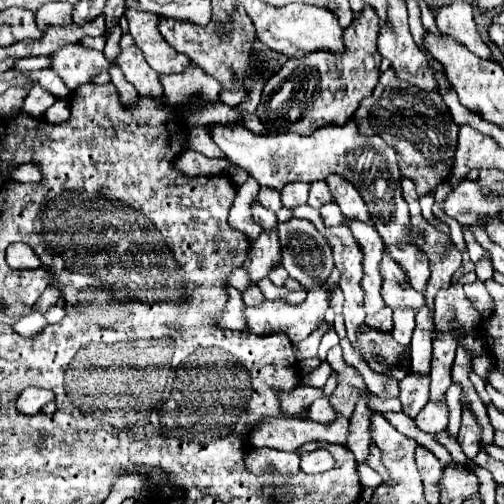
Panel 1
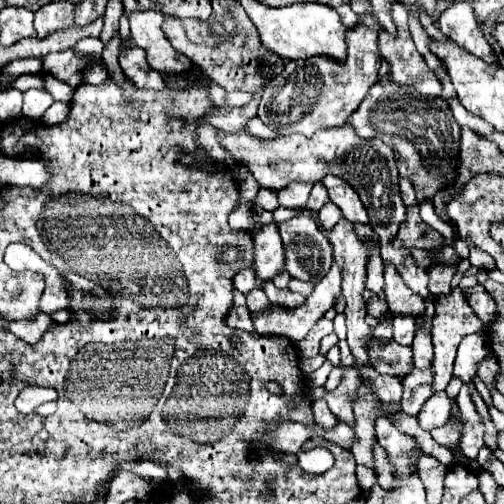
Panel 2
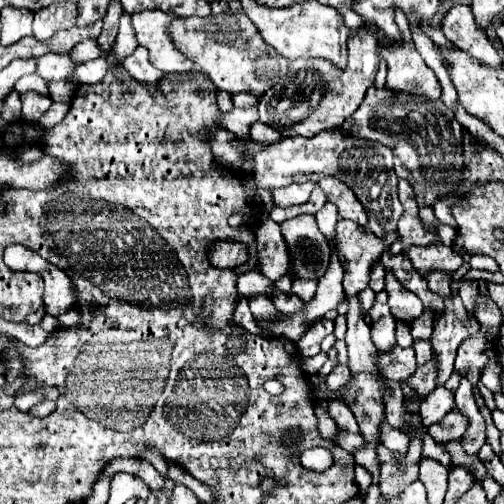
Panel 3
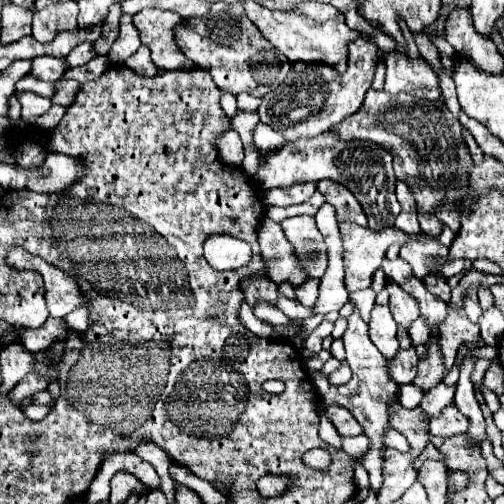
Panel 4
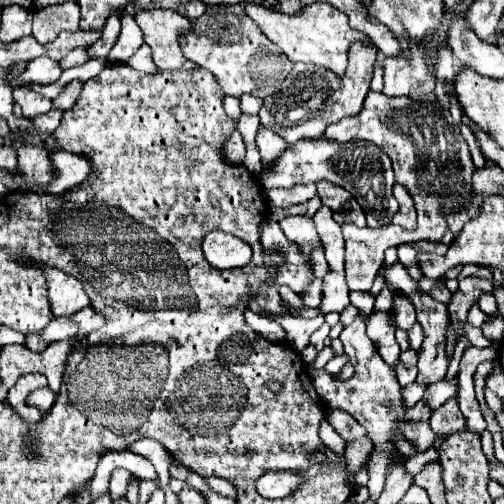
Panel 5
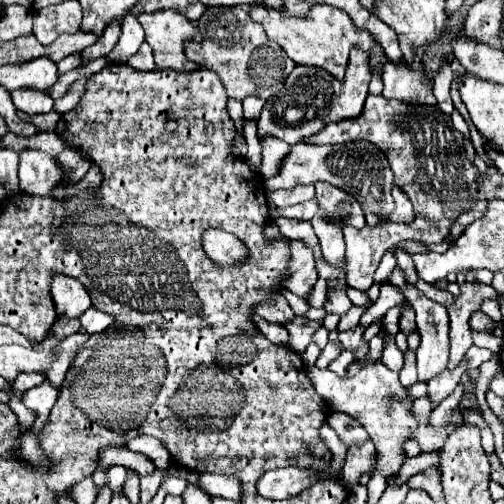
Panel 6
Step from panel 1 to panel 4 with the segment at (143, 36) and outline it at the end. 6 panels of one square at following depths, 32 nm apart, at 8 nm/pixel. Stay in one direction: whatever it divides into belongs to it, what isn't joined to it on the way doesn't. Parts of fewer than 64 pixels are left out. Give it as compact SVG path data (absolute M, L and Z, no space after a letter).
M142 10L132 16L136 30L140 32L140 42L150 48L150 56L156 68L168 70L188 70L188 60L176 48L172 36L172 24L182 24L184 20L176 12L164 10Z

